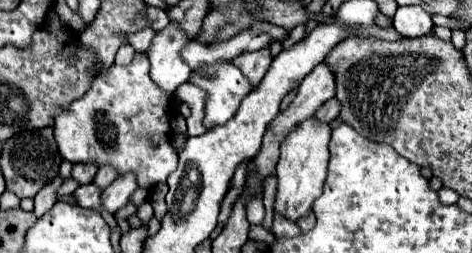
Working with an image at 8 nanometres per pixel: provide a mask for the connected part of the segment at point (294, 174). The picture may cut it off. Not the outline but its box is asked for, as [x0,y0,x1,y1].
[274,117,330,223]

